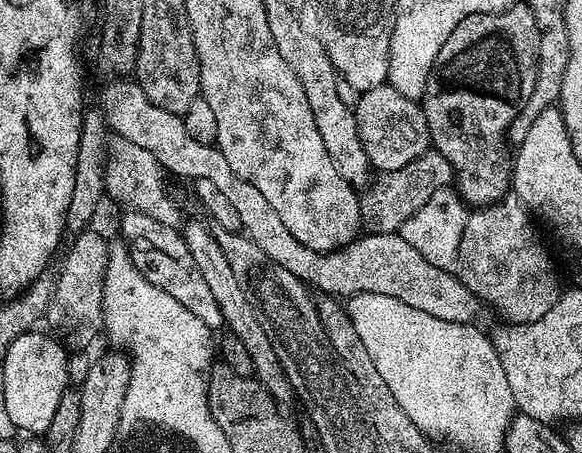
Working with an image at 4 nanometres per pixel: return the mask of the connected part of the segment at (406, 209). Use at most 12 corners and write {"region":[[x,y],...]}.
{"region":[[428,148],[384,170],[362,191],[362,229],[394,234],[453,182],[449,160]]}

